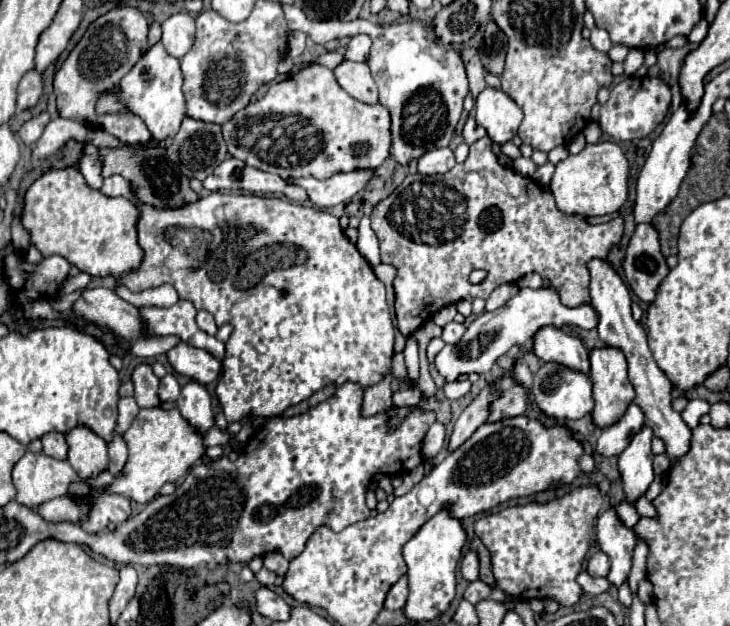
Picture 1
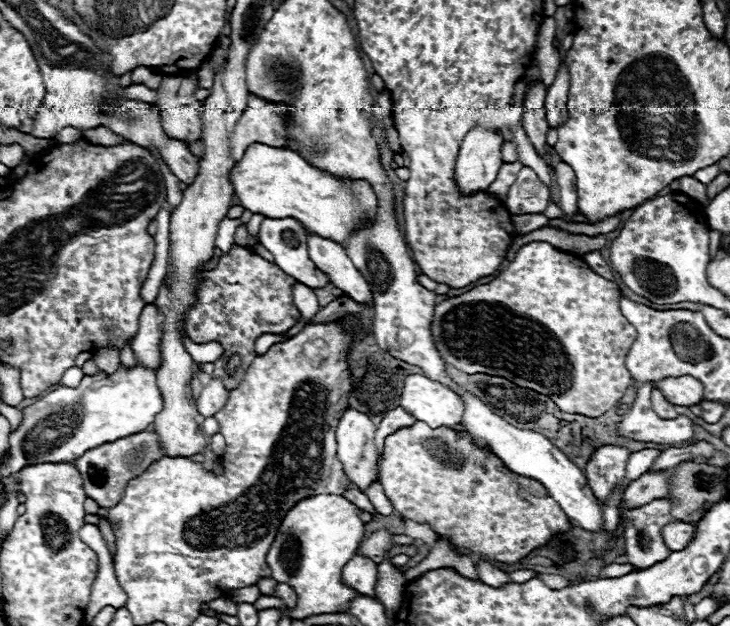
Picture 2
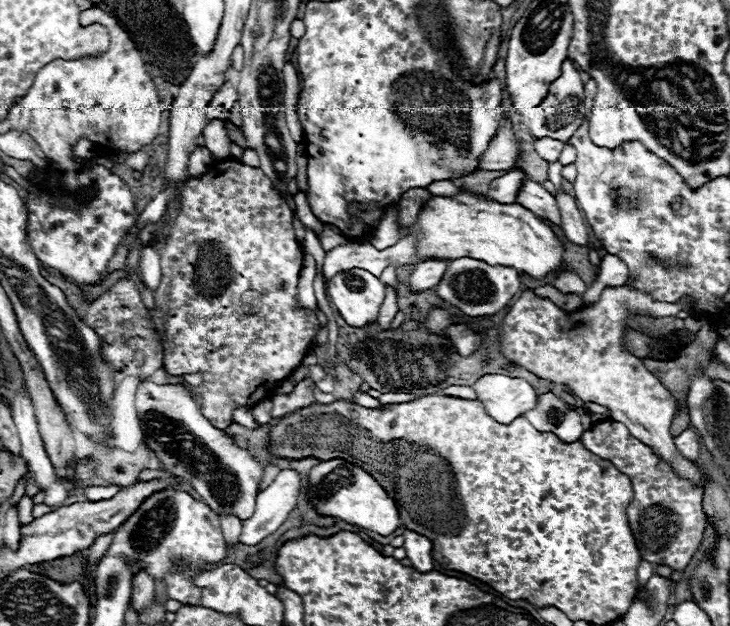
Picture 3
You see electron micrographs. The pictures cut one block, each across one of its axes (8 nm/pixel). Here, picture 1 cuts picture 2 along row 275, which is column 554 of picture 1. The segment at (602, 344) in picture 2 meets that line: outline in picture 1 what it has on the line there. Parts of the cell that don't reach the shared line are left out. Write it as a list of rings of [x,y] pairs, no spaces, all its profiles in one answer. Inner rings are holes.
[[[594,486],[576,488],[548,504],[510,506],[498,514],[480,518],[474,532],[492,554],[496,586],[516,600],[554,598],[562,606],[574,606],[582,594],[576,576],[590,548],[594,518],[602,506],[602,496]]]

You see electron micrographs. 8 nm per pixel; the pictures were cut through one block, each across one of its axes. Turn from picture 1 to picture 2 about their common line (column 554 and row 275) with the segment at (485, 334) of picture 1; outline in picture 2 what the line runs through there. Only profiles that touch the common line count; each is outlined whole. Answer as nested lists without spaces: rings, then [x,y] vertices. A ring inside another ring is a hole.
[[[264,218],[260,224],[260,244],[274,256],[276,266],[280,266],[286,274],[294,276],[298,282],[306,284],[308,288],[322,288],[328,284],[328,276],[316,268],[316,264],[310,260],[308,256],[308,240],[306,240],[308,230],[304,228],[304,224],[300,224],[300,220],[292,220],[292,218]]]

